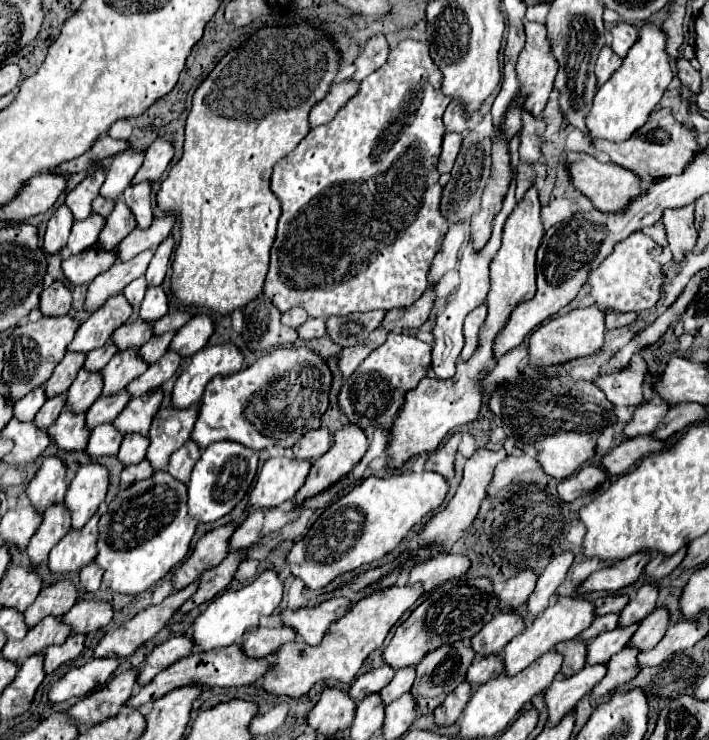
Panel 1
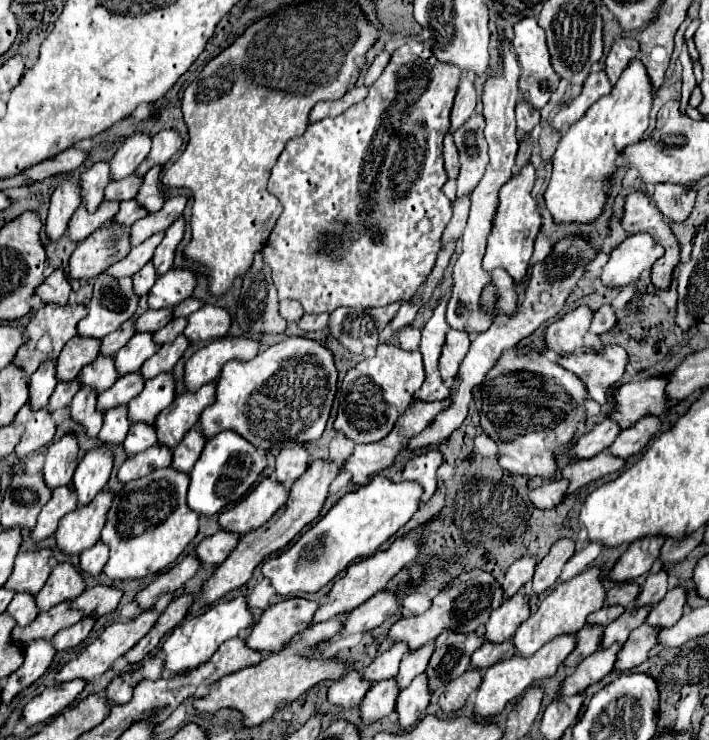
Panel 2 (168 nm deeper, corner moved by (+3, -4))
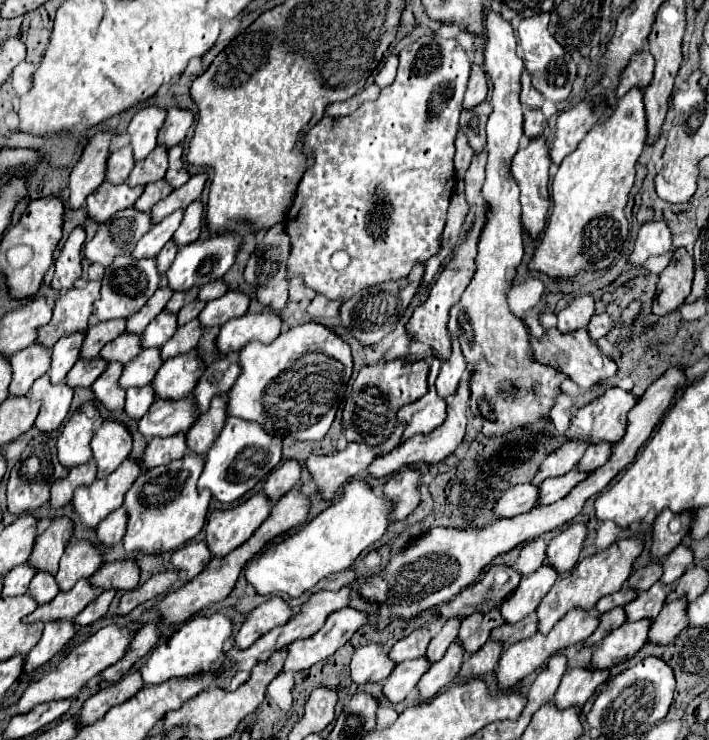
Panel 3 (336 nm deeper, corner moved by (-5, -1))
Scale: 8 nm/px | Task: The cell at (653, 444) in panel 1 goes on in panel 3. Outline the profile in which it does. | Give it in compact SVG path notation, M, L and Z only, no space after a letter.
M574 469L574 471L566 473L566 475L558 475L558 477L544 479L540 483L540 505L548 505L548 503L554 503L558 499L564 499L588 475L590 475L590 471Z

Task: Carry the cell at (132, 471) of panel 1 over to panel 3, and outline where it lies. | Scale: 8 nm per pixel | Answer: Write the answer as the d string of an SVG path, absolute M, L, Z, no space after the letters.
M176 433L166 439L152 439L142 455L142 465L146 469L166 465L174 459L182 459L186 455L186 437L184 433Z

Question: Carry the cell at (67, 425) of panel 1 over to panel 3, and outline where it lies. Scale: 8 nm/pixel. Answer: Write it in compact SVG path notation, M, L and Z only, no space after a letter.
M110 363L108 369L94 381L92 391L96 399L112 413L112 411L122 411L124 409L124 391L118 387L118 379L122 375L122 365L120 363Z

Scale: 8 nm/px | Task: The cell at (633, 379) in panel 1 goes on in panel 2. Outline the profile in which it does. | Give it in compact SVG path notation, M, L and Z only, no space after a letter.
M606 344L600 352L574 352L560 356L558 364L574 372L584 384L588 398L598 404L606 404L610 398L610 388L622 378L626 368L626 352L616 344Z

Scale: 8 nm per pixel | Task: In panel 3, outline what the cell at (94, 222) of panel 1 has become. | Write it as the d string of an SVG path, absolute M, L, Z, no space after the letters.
M102 183L98 187L98 191L94 191L88 199L88 215L96 221L102 223L108 217L112 217L116 211L122 211L126 207L132 207L132 203L140 197L142 187L128 187L124 185L110 185L110 183Z

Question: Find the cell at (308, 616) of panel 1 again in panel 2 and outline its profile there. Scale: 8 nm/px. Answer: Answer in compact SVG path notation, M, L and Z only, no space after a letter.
M306 598L282 600L274 606L268 606L258 622L254 622L246 646L258 652L276 652L280 650L294 634L306 630L318 604Z

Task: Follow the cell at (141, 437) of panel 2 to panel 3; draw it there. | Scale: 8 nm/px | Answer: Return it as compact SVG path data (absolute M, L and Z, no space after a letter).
M194 399L180 401L154 401L148 413L138 421L138 431L146 441L154 437L170 437L180 431L188 431L196 421Z

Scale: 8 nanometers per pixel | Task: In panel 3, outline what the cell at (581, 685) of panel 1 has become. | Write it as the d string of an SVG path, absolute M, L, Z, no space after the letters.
M642 619L634 623L624 623L610 635L606 635L600 645L596 647L590 667L592 669L610 669L628 661L646 641L648 641L648 627L652 621Z

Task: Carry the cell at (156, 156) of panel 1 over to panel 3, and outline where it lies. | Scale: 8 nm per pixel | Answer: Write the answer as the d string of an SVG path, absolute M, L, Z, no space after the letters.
M170 109L168 111L168 117L158 133L158 143L164 145L166 149L178 145L184 141L188 129L192 127L194 123L194 115L190 111L184 111L184 109Z

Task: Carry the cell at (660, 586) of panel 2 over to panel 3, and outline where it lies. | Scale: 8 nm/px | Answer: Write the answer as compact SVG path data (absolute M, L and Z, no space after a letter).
M678 545L670 555L664 557L662 561L662 583L664 585L672 585L676 579L680 579L680 575L686 571L686 567L692 563L692 551L684 545Z

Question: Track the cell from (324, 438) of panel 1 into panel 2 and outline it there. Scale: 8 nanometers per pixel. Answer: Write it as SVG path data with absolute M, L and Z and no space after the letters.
M302 446L284 448L276 456L276 480L282 484L290 484L304 474L308 468L308 452Z

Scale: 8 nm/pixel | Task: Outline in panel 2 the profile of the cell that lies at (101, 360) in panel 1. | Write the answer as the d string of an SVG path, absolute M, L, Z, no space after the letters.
M130 318L126 324L122 324L118 330L114 330L114 334L102 338L102 350L100 354L116 354L136 332L134 332L134 318Z

